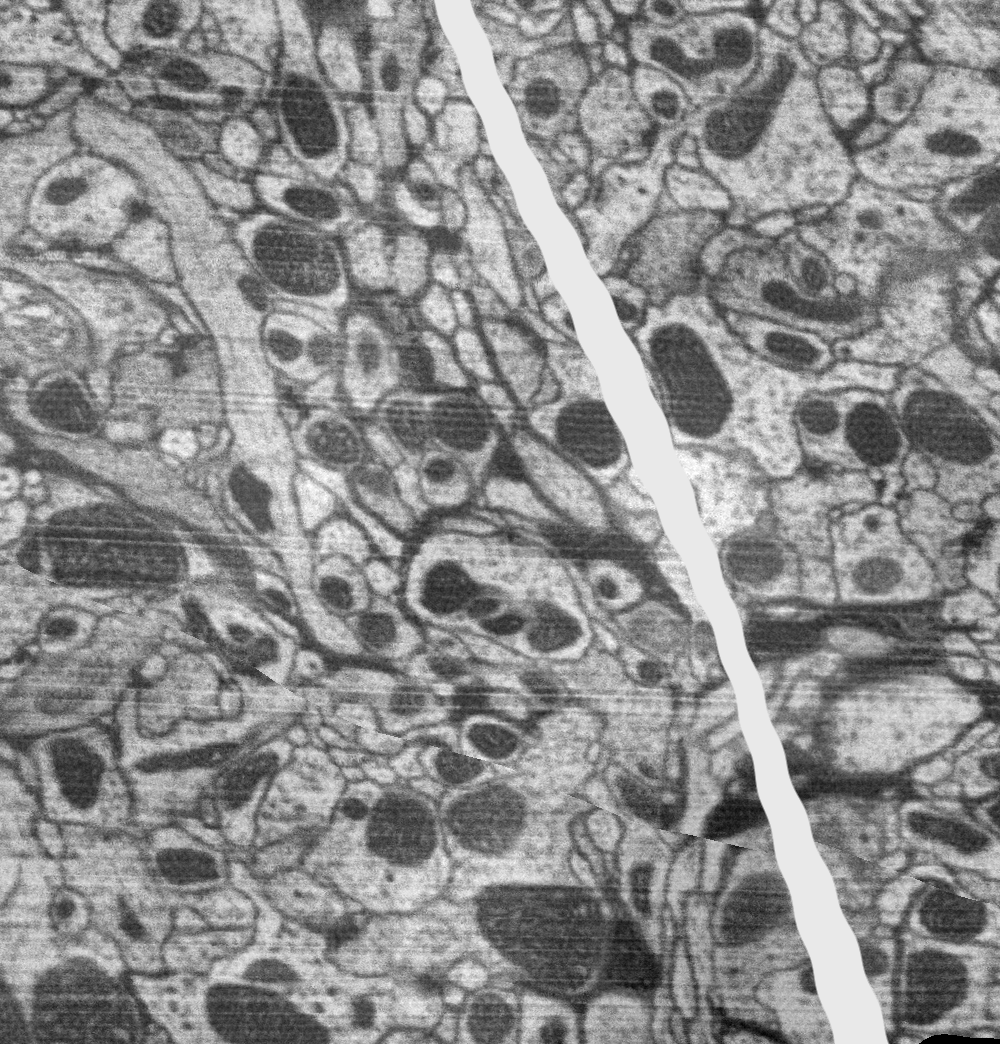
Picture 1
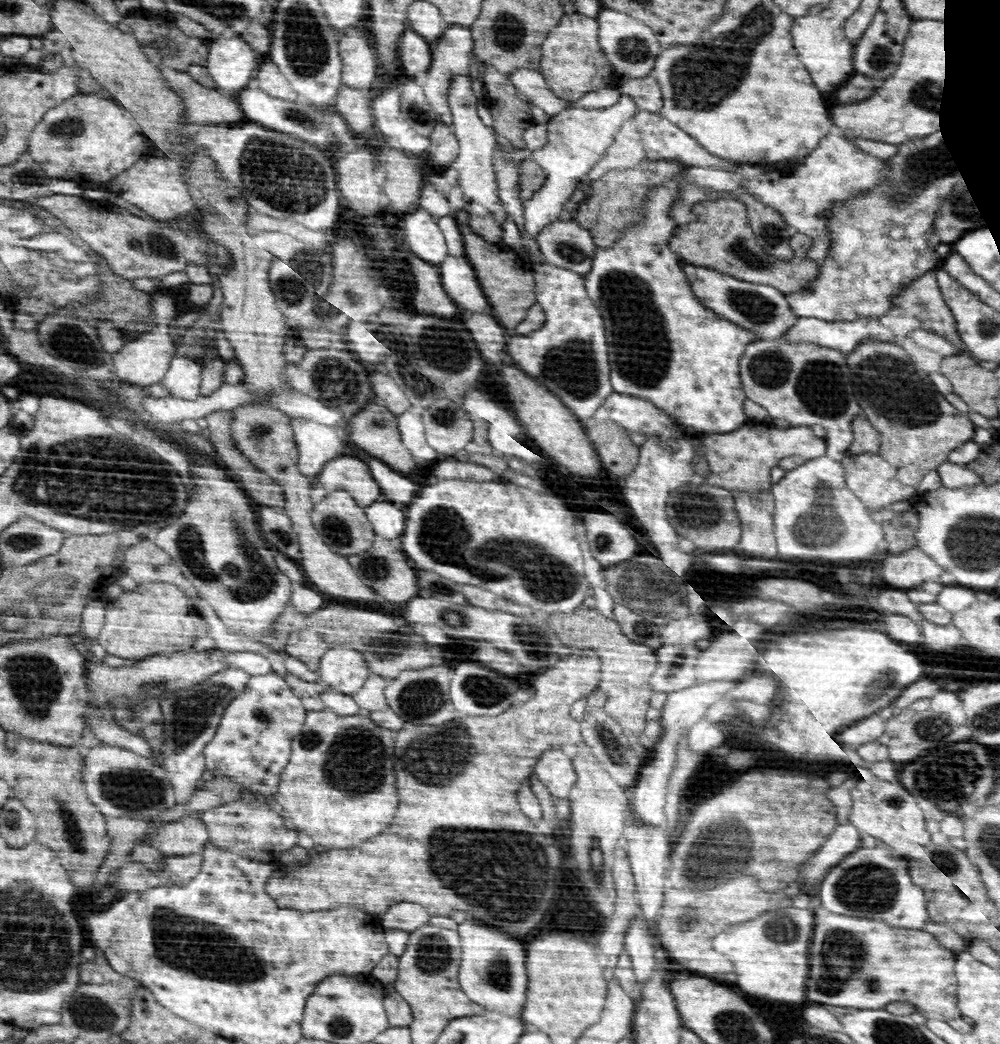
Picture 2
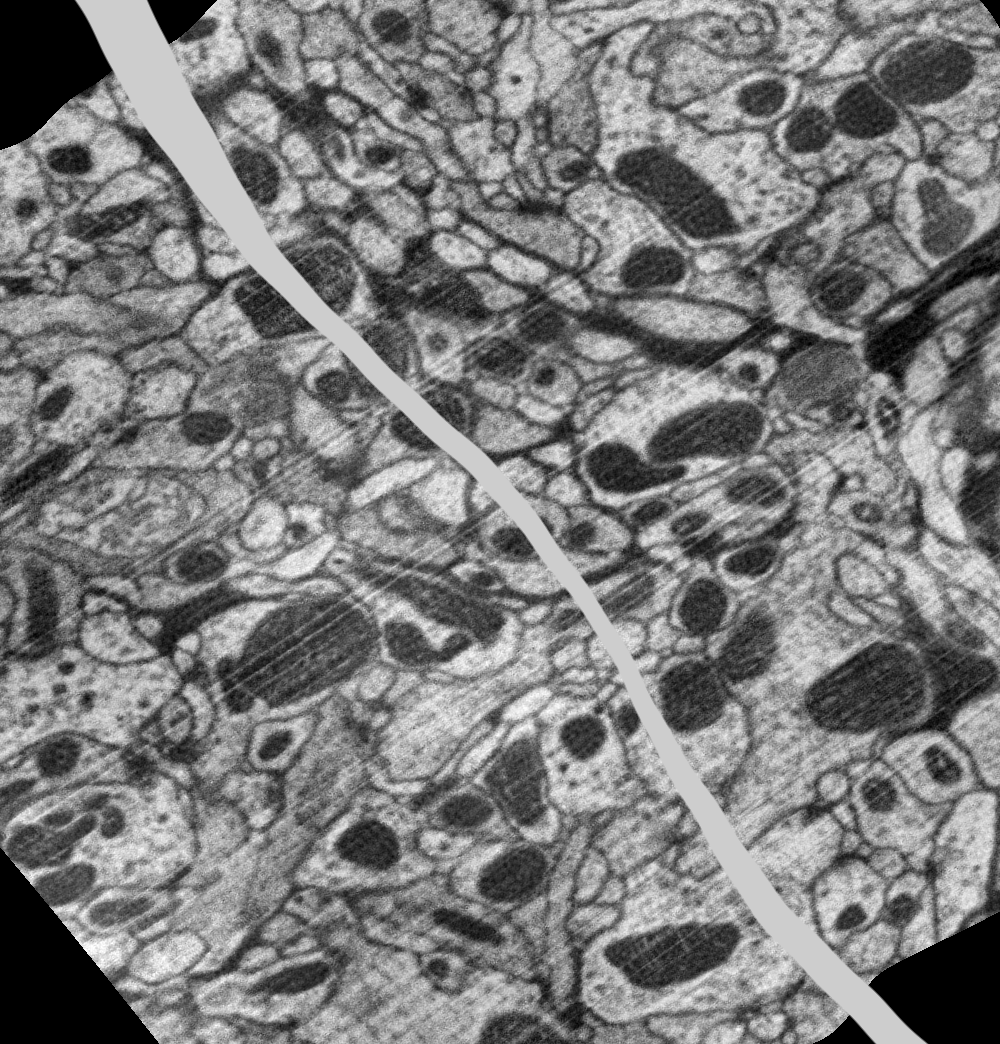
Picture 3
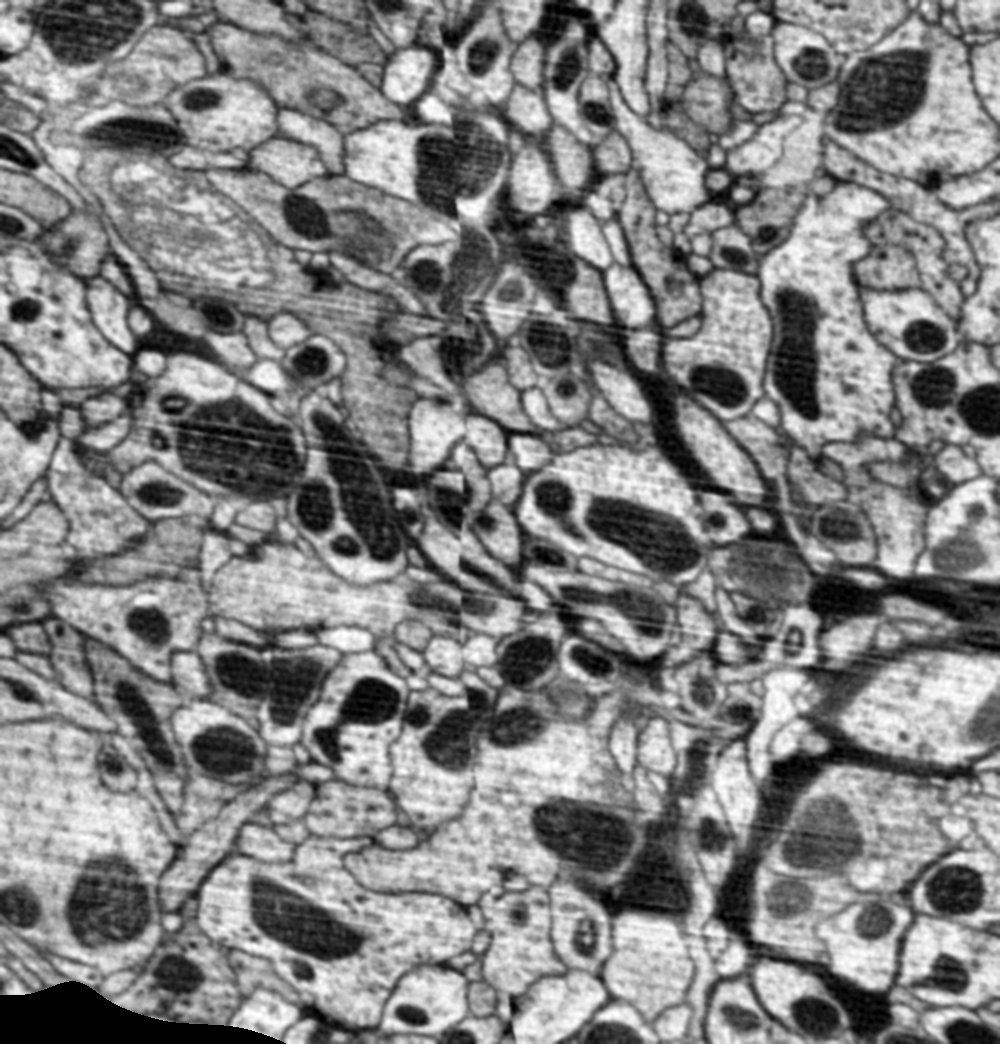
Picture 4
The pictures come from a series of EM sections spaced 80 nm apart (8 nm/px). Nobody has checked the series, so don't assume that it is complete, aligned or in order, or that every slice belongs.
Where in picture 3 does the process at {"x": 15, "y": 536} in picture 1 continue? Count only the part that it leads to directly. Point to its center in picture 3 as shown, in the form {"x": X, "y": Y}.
{"x": 194, "y": 691}

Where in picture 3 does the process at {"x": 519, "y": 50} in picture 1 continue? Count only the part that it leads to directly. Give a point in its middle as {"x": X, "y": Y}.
{"x": 328, "y": 33}

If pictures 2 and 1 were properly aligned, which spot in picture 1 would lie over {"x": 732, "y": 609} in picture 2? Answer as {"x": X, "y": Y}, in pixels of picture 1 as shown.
{"x": 793, "y": 659}

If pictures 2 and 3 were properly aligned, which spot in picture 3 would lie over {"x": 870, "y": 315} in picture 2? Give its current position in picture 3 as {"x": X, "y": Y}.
{"x": 852, "y": 29}

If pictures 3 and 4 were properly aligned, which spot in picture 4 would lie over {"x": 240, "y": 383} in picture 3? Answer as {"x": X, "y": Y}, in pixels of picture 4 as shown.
{"x": 362, "y": 208}

